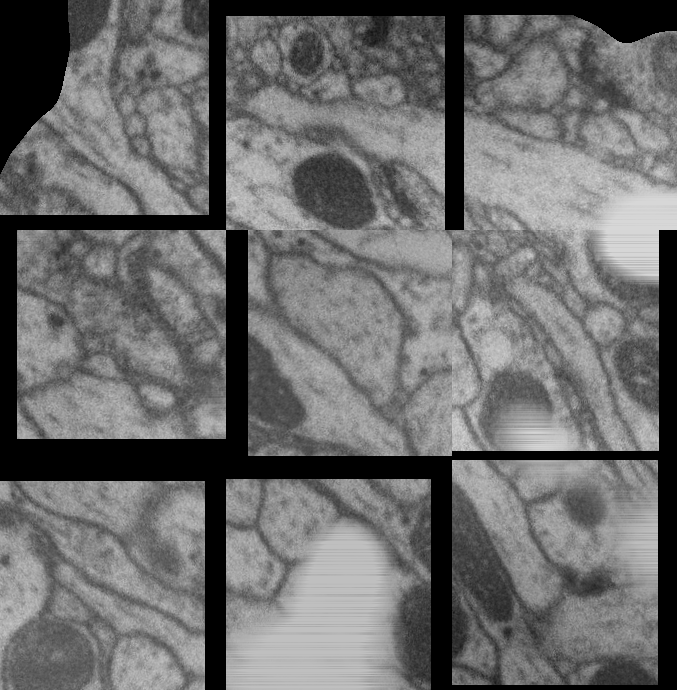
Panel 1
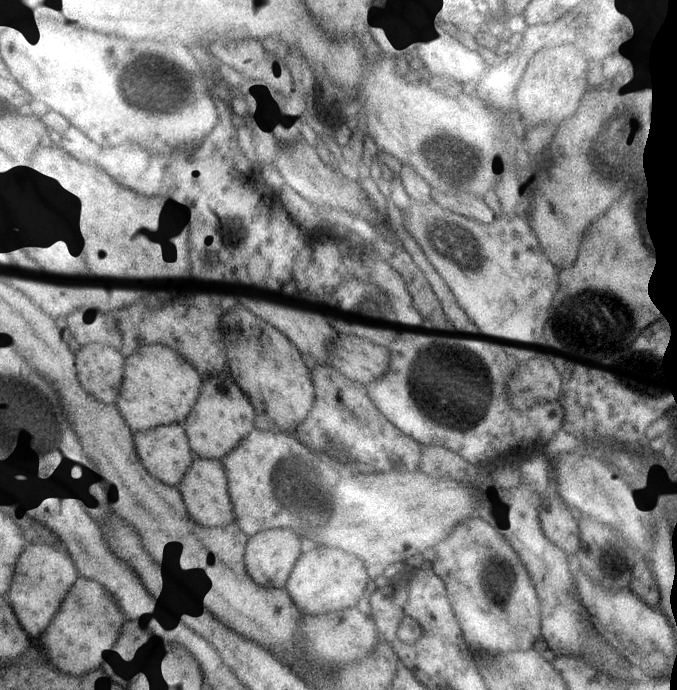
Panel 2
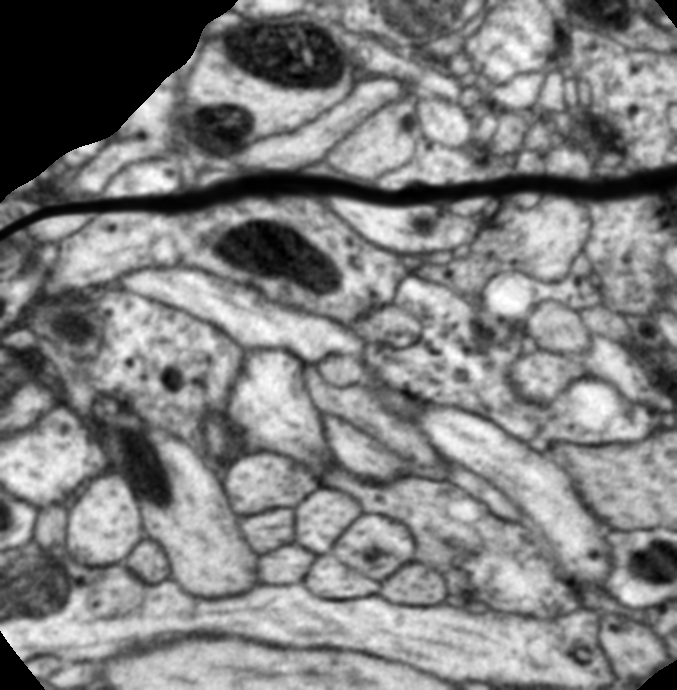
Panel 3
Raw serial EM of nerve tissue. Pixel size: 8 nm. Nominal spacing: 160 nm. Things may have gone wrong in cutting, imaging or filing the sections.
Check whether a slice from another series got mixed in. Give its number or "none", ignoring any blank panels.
none

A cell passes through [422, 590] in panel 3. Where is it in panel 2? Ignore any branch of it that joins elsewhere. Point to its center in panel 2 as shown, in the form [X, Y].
[100, 369]

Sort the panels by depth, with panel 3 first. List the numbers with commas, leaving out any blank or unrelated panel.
3, 2, 1

